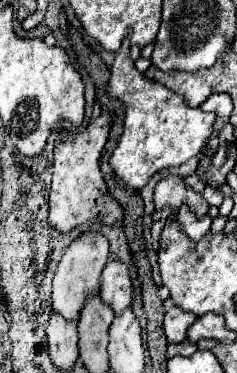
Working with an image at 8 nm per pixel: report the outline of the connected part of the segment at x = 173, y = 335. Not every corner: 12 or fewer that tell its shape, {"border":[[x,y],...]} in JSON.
{"border":[[172,306],[164,316],[168,342],[184,342],[196,314]]}

